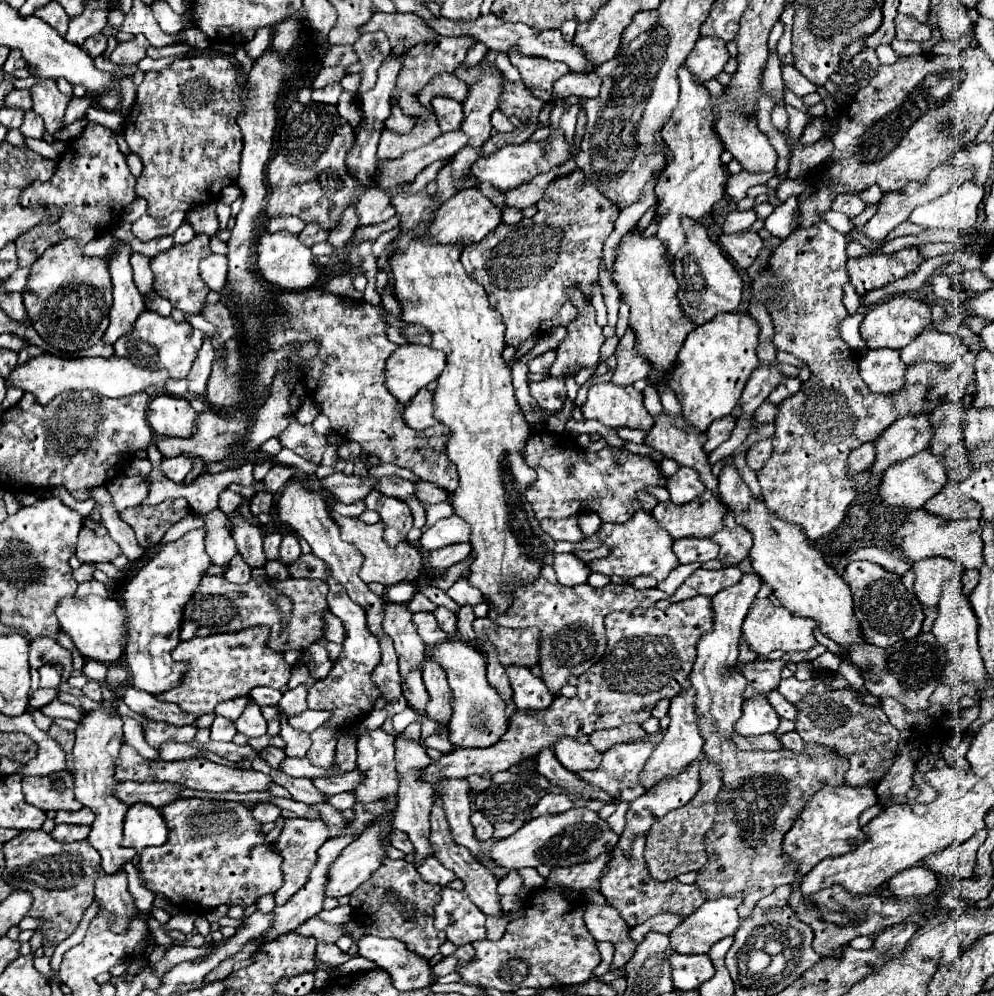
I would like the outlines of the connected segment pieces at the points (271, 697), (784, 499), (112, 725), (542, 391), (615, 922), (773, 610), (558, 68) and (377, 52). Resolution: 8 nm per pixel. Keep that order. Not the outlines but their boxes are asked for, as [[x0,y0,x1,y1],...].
[[250,688,280,706],[758,222,974,540],[72,710,136,874],[530,378,566,412],[584,902,634,968],[742,598,816,654],[508,52,570,100],[354,32,392,96]]

